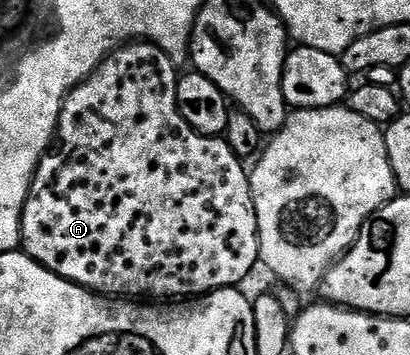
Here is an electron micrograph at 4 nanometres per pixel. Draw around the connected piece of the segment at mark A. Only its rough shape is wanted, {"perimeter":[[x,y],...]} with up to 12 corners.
{"perimeter":[[121,45],[64,98],[27,258],[180,301],[260,263],[252,180]]}

